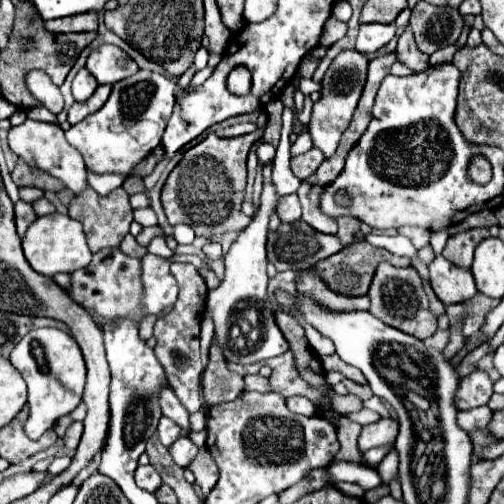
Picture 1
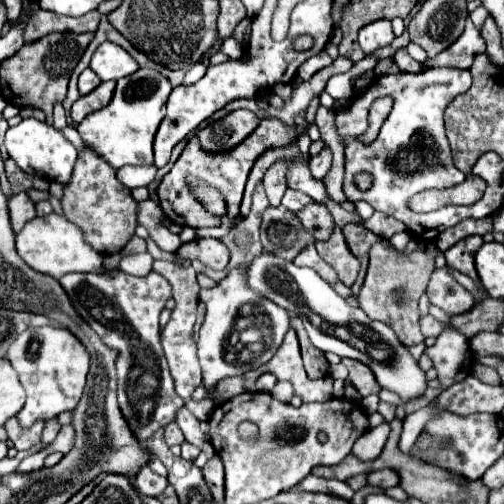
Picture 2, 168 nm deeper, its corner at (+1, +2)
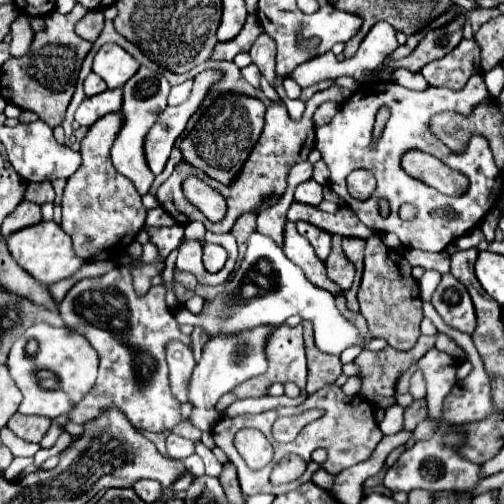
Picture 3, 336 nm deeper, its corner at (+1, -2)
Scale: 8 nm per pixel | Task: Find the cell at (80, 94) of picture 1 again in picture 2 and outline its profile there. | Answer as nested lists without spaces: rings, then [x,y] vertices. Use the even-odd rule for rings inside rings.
[[[84,69],[80,79],[78,79],[78,89],[80,89],[80,95],[88,95],[92,89],[96,89],[102,81],[98,79],[98,75],[92,71],[92,69]]]

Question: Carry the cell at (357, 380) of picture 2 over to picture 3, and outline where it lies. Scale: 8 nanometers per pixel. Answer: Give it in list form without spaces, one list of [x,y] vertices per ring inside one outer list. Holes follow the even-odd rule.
[[[420,335],[416,345],[410,351],[394,351],[392,347],[386,347],[382,353],[370,353],[362,351],[354,361],[360,365],[360,377],[362,377],[362,391],[360,395],[366,399],[372,399],[374,395],[392,397],[396,391],[396,383],[402,373],[410,369],[428,349],[434,347],[436,337]]]

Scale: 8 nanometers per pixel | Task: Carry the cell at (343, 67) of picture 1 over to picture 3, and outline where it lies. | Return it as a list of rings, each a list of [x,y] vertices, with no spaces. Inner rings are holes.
[[[314,179],[310,181],[304,181],[296,187],[296,193],[294,193],[294,201],[298,203],[304,203],[304,205],[314,205],[318,207],[320,201],[322,201],[322,191],[324,187],[320,183],[316,183]]]

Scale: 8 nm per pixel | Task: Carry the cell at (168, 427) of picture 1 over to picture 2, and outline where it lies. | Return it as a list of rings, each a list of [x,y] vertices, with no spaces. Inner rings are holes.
[[[170,423],[170,425],[164,427],[164,441],[166,441],[168,447],[180,445],[184,441],[184,435],[182,435],[182,431],[180,431],[180,427],[176,423]]]

